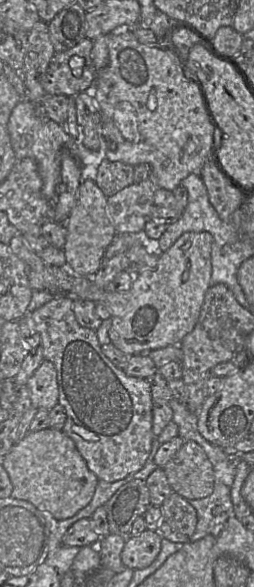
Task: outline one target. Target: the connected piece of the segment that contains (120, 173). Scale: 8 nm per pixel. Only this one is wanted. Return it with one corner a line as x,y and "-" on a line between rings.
103,157
95,168
91,168
88,177
92,177
104,195
110,197
134,183
134,166

